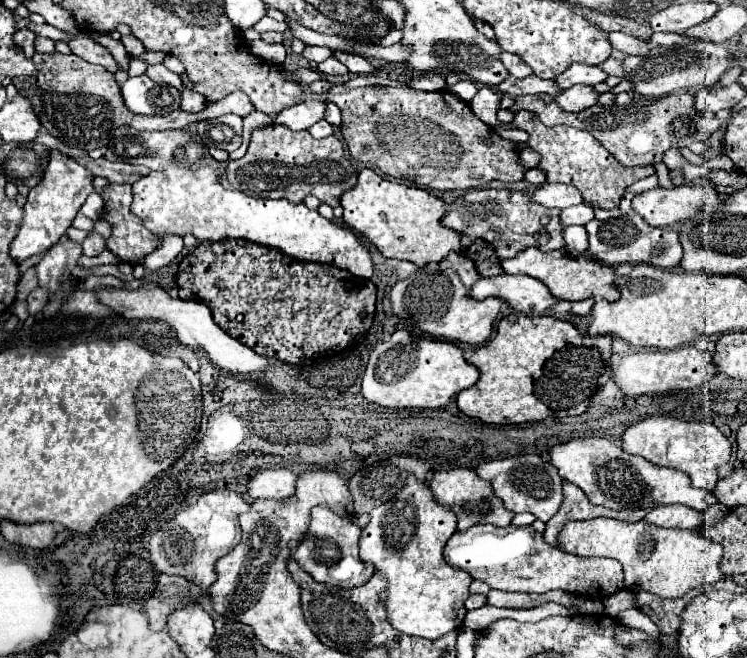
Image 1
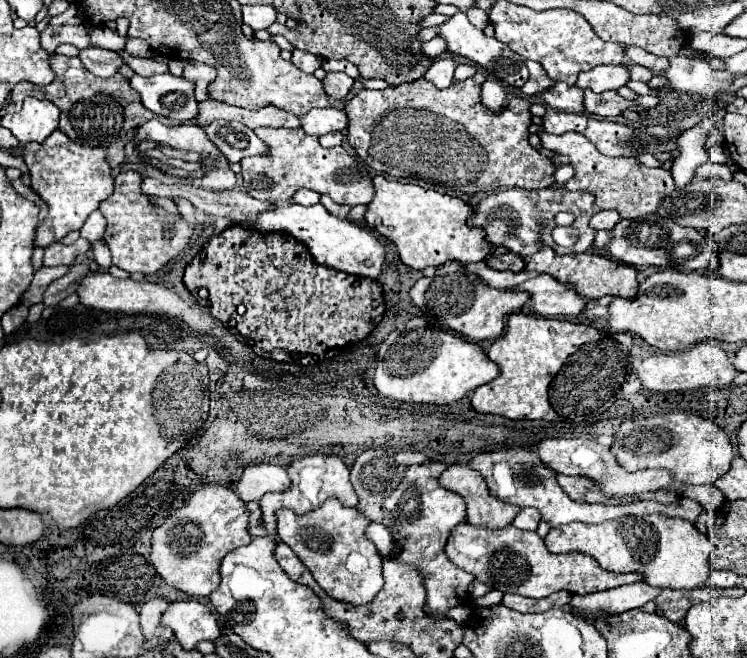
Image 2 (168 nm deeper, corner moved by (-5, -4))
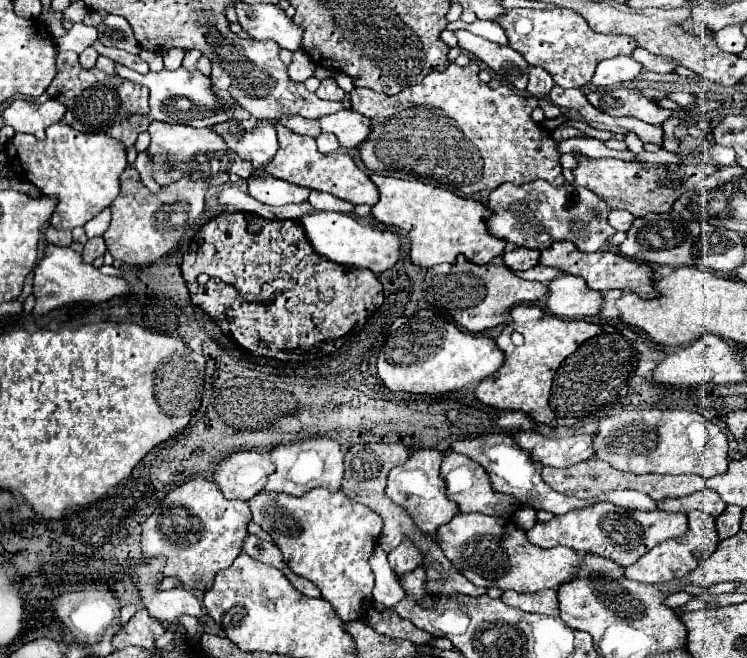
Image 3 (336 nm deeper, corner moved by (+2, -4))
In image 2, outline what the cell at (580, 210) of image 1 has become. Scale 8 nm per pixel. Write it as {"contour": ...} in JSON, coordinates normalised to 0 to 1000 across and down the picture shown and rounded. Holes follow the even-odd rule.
{"contour":[[[801,321],[801,324],[795,324],[793,327],[793,333],[790,333],[790,342],[793,342],[793,348],[819,348],[819,342],[825,342],[827,336],[830,336],[833,330],[827,327],[827,324],[822,324],[822,321]]]}

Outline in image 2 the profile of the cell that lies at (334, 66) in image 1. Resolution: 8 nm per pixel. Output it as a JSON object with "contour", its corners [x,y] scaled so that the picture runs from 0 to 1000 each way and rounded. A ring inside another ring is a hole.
{"contour":[[[439,111],[431,120],[434,138],[447,147],[447,150],[461,150],[469,138],[469,132],[474,129],[474,120],[469,120],[463,111]]]}

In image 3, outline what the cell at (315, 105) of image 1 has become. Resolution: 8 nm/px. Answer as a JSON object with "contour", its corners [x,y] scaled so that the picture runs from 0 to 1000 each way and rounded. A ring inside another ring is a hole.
{"contour":[[[459,166],[454,172],[427,181],[432,202],[451,205],[456,223],[478,226],[497,202],[497,184],[473,166]]]}

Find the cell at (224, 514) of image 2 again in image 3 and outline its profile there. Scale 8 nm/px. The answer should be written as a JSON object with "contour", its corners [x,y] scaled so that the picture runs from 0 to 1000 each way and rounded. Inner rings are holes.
{"contour":[[[261,725],[229,743],[191,795],[191,847],[218,843],[224,850],[218,868],[224,877],[242,880],[250,895],[280,898],[288,874],[304,865],[323,840],[325,819],[333,813],[333,795],[336,777],[328,761],[301,758],[285,731]]]}

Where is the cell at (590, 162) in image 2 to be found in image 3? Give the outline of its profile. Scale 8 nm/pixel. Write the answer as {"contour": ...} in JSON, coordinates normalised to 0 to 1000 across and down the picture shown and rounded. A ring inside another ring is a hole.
{"contour":[[[770,233],[770,239],[775,242],[775,254],[767,257],[770,266],[767,281],[778,281],[799,293],[818,312],[818,318],[839,318],[850,330],[863,330],[869,324],[896,324],[901,318],[901,305],[906,305],[912,293],[933,287],[941,269],[949,269],[963,257],[952,248],[874,251],[874,248],[853,248],[831,242],[788,242],[775,233]]]}

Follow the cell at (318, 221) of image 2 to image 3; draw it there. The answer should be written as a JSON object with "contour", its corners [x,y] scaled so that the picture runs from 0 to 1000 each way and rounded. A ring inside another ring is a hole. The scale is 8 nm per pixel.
{"contour":[[[414,324],[400,333],[408,345],[408,357],[416,366],[419,378],[438,391],[440,397],[497,409],[499,415],[513,415],[523,409],[537,391],[537,363],[521,348],[507,348],[497,342],[483,342],[473,327],[465,324]]]}

